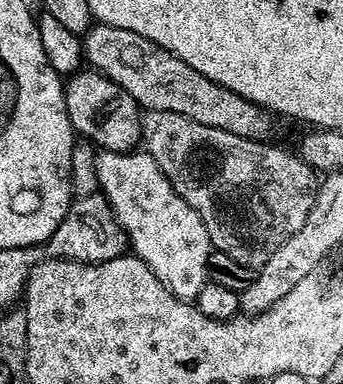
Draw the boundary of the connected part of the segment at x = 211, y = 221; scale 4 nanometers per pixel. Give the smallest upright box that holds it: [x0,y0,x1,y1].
[142,109,316,271]

